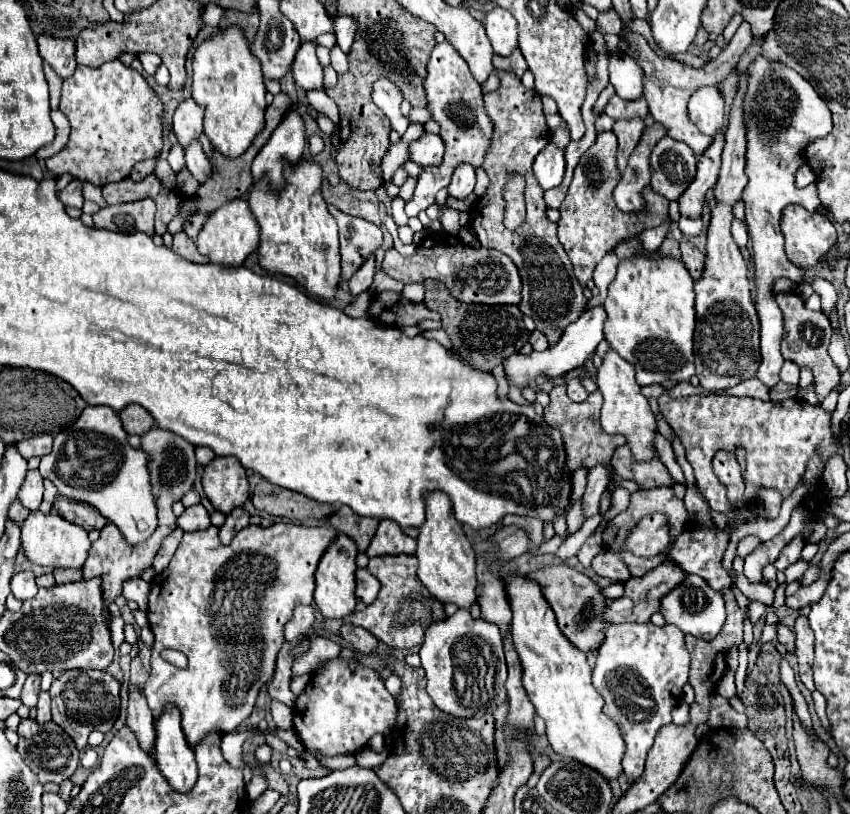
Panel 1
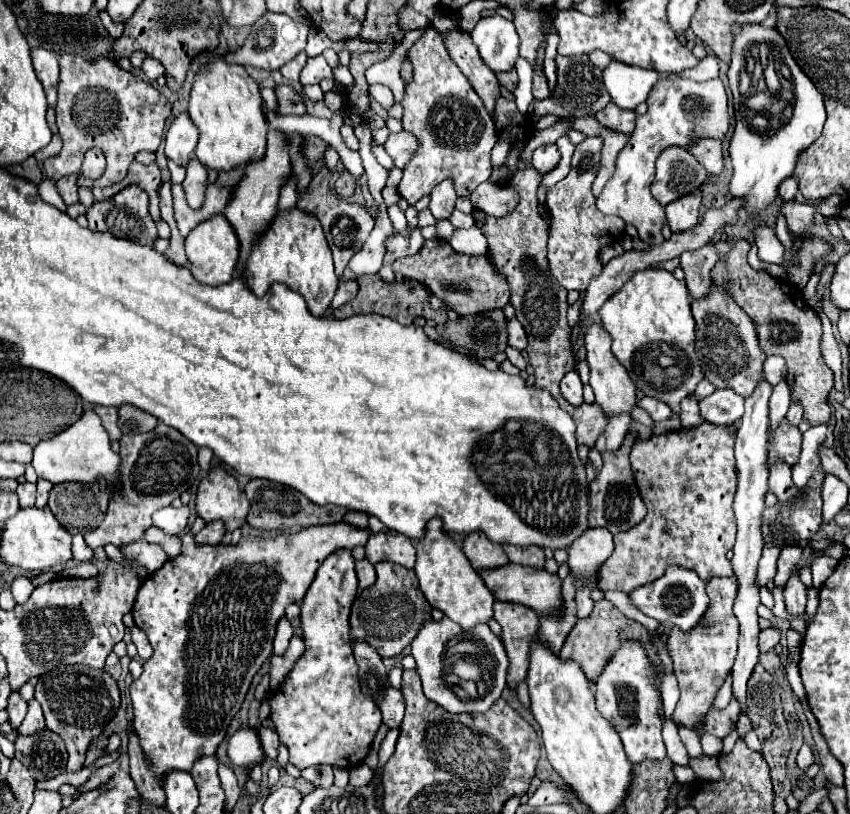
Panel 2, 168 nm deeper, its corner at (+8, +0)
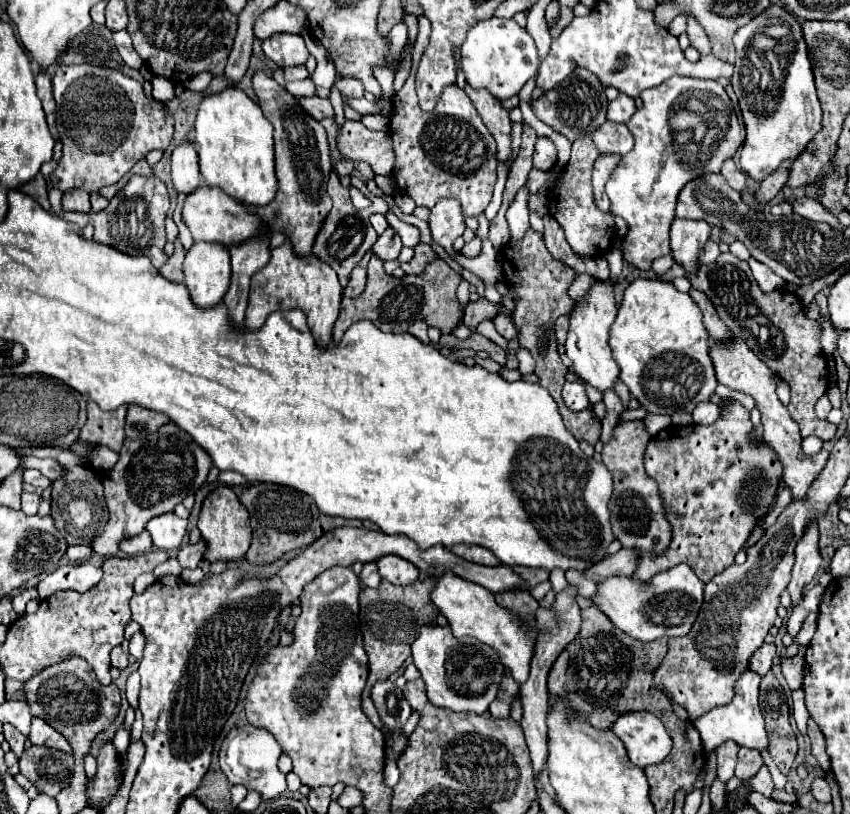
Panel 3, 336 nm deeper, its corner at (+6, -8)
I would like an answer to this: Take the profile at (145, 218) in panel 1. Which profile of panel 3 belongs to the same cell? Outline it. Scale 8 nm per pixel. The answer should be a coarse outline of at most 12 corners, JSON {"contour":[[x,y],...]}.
{"contour":[[132,176],[90,212],[94,240],[166,262],[162,180]]}

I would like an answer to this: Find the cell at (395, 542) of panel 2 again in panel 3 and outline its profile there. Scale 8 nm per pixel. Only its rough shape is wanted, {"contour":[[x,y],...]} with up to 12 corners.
{"contour":[[394,556],[378,558],[380,576],[406,586],[418,578],[412,562]]}

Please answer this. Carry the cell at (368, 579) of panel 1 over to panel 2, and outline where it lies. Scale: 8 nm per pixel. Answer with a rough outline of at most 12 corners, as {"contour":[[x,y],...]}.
{"contour":[[364,558],[356,562],[360,588],[376,582],[374,566]]}

